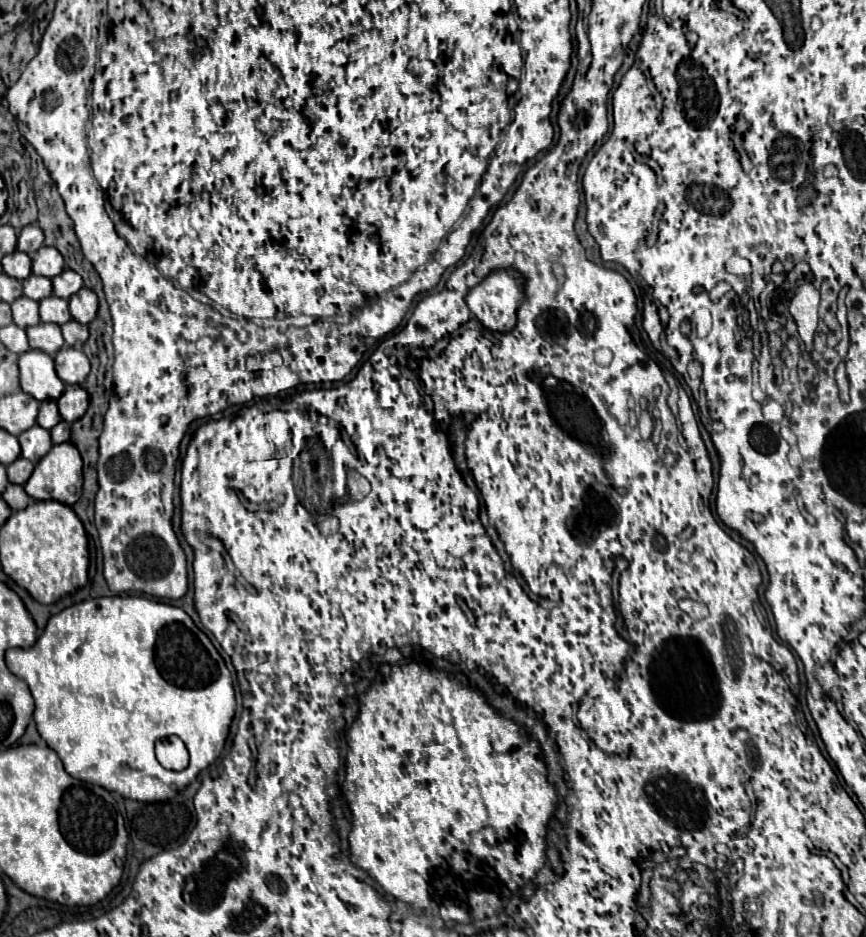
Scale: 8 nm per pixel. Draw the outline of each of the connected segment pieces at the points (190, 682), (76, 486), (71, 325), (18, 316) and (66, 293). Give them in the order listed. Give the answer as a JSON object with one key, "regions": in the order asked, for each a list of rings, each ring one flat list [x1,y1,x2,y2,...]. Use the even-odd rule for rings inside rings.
{"regions":[[[113,595,109,597,99,597,91,601,83,601,77,605,71,605,63,609,61,613,53,615,45,627,45,633,37,639,33,647,21,649,9,649,7,655,7,667,11,673,23,677,31,689,31,695,35,699,35,723,39,729,39,735,47,741,47,745,61,757,65,771,81,781,93,781,95,785,101,785,103,789,117,791,123,797,137,799,137,801,165,801,165,797,175,797,181,789,185,789,205,767,209,767,223,751,227,735,229,735,229,725,235,715,235,691,233,691,233,681,231,681,231,671,227,669,223,657,215,649,215,645,209,641,209,637,193,623,193,619,179,607,173,607,169,603,159,603,147,597,137,597,137,595],[169,735,177,735,183,739,183,743,189,749,191,761,189,767,183,771,167,771,157,759,155,759,155,741,167,741]],[[73,443,53,445,51,451,35,465,33,475,25,483,25,491,33,499,55,499,73,505,81,497,83,461]],[[67,321,65,325,61,325,61,331,65,337,65,343,69,347,75,347,75,349,81,349,90,335,88,326,81,325,79,321]],[[25,295,19,297,17,301,13,301,11,309,13,309,13,321,19,327,31,327,31,325,37,325,41,321,39,319,39,303,25,297]],[[65,269,65,271,59,273,57,277,53,277,51,281,53,281,53,293,55,293,57,297,63,297,63,299,69,299,71,295,75,295,75,293,83,287,81,275,77,275,77,273,71,271,71,269]]]}

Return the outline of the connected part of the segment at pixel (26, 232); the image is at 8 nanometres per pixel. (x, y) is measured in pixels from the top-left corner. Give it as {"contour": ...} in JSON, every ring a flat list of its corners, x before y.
{"contour":[[27,225,23,227,21,235,19,235,19,243,17,249,27,253,29,257,33,257,37,253,37,249,43,245,43,231,39,225]]}

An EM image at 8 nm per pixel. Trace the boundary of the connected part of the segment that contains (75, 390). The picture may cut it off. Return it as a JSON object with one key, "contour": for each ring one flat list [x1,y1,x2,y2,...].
{"contour":[[67,385,65,387,65,393,61,395,61,399,57,401,59,405,59,413,65,421,73,423,77,419,81,419,87,411,87,405,89,405,89,395,83,387,79,385]]}

